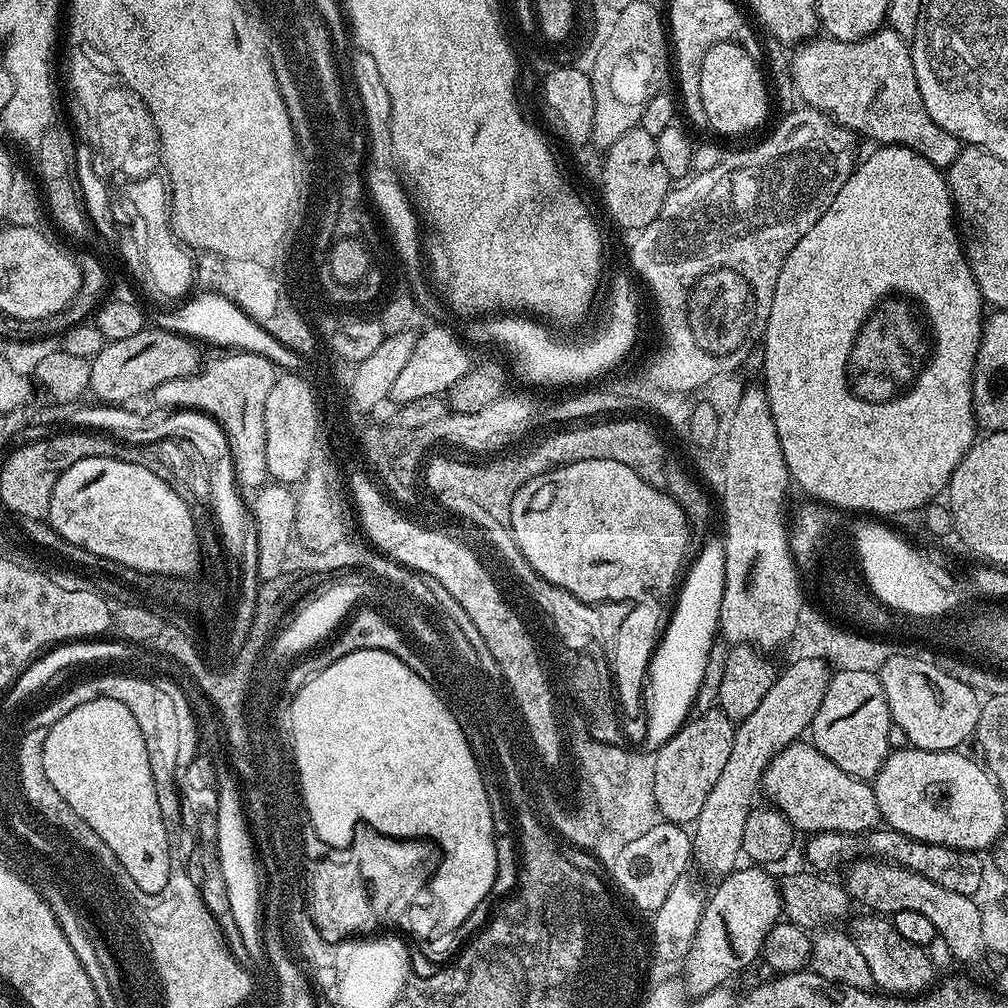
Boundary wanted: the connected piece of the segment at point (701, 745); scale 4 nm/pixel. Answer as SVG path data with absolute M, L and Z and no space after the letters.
M720 707L706 714L692 716L670 739L655 749L657 761L654 765L654 802L660 812L661 821L681 826L691 825L706 802L706 794L718 782L730 749L734 747L736 724Z

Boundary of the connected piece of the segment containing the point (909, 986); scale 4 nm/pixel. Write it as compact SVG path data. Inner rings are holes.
M880 914L864 915L868 916L860 916L853 922L850 935L854 946L862 950L866 966L870 966L873 985L881 993L901 998L912 998L929 991L937 979L938 972L927 951L919 944L906 942L906 938L902 938L902 934L898 934L898 930L892 925L891 919Z

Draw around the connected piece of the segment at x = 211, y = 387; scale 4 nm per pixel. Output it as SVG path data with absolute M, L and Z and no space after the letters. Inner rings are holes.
M233 351L224 354L221 360L212 360L203 365L200 371L186 378L174 378L170 382L162 382L150 393L150 400L161 404L164 410L195 410L212 416L222 426L226 434L226 442L230 446L230 454L236 471L236 483L241 489L259 490L269 483L268 467L266 466L266 397L270 395L278 375L278 368L262 354L247 351Z

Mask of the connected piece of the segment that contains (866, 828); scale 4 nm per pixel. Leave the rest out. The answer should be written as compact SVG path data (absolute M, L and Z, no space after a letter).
M797 742L783 748L769 761L760 777L759 787L762 796L768 799L765 801L778 809L797 833L868 834L882 824L872 784L846 774L846 770L838 770L838 766L810 742Z

